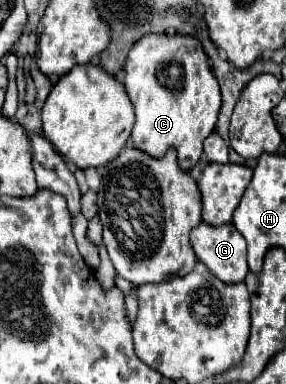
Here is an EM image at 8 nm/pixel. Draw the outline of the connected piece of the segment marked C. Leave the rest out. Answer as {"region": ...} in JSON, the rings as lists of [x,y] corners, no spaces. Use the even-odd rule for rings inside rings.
{"region":[[[145,35],[143,39],[139,39],[135,43],[135,47],[131,47],[127,61],[125,61],[125,91],[133,103],[135,109],[135,127],[131,131],[131,143],[135,149],[155,157],[163,157],[165,151],[169,147],[177,149],[177,159],[179,159],[179,167],[183,171],[189,171],[201,157],[203,153],[203,141],[207,139],[207,135],[211,135],[215,131],[215,123],[217,123],[217,115],[219,115],[219,107],[221,107],[221,91],[219,91],[219,83],[213,77],[213,71],[209,69],[209,65],[195,65],[193,69],[193,85],[175,85],[171,77],[171,61],[175,59],[179,49],[187,49],[189,53],[201,51],[201,43],[193,37],[169,37],[169,35]]]}

